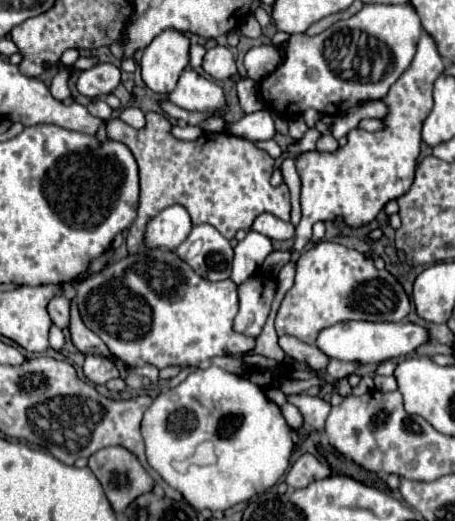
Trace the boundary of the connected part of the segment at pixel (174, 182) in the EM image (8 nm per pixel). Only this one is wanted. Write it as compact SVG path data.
M147 113L147 127L145 129L133 129L127 123L123 123L121 119L113 119L111 127L107 127L107 137L119 143L125 143L129 147L129 151L133 153L137 165L139 165L139 179L141 179L141 199L139 199L139 213L137 219L133 221L133 225L129 227L127 233L127 249L129 253L137 253L139 249L145 247L145 229L147 223L161 213L165 207L169 205L183 205L185 209L189 209L189 215L193 219L193 225L199 223L209 223L213 225L225 239L233 239L235 233L239 229L249 231L253 219L267 211L273 213L275 217L289 221L289 211L291 211L291 203L289 203L289 189L287 185L279 185L279 187L271 187L269 185L269 177L273 173L273 163L275 159L257 149L249 139L231 135L231 133L203 133L201 137L197 137L195 141L181 141L175 139L169 131L171 131L171 123L159 115L159 113Z

